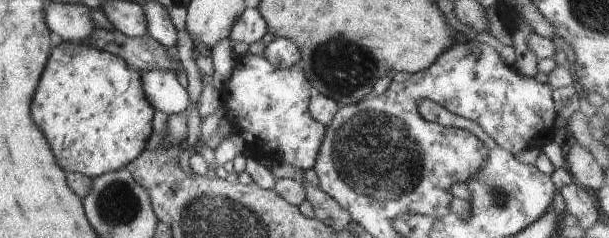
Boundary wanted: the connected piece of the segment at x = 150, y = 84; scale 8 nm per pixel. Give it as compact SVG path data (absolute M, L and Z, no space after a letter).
M139 71L147 101L156 109L169 115L181 113L189 107L189 93L177 80L175 71Z

